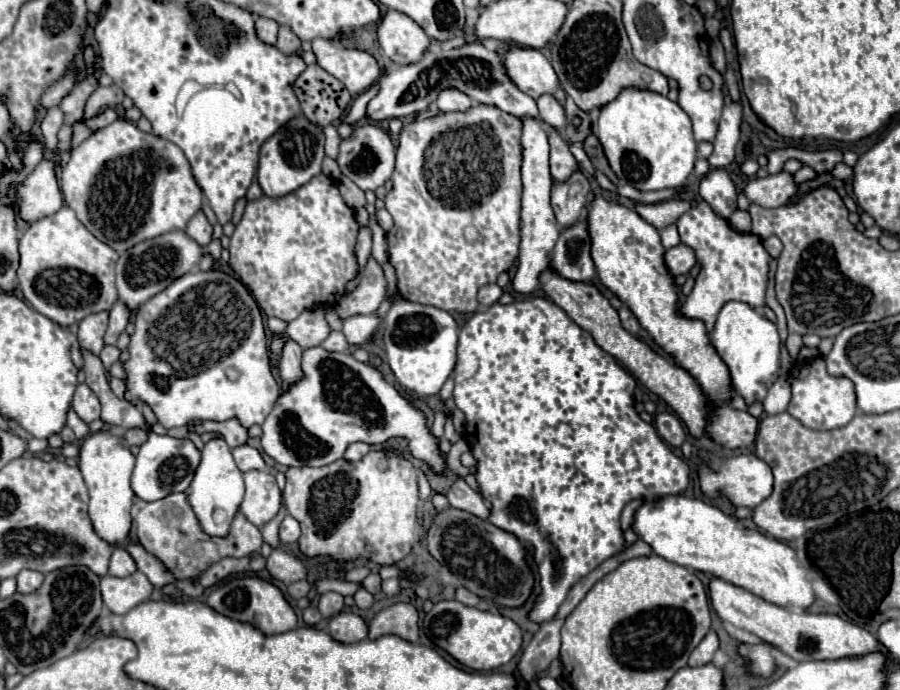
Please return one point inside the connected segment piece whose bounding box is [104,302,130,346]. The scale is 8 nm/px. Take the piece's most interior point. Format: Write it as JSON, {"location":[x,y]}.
{"location":[119,316]}

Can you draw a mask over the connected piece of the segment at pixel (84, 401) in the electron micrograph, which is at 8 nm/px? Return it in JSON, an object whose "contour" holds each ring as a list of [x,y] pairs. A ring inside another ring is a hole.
{"contour":[[[80,384],[74,392],[74,402],[72,408],[76,410],[78,418],[84,420],[86,424],[94,422],[100,418],[100,400],[98,396],[88,388],[88,384]]]}

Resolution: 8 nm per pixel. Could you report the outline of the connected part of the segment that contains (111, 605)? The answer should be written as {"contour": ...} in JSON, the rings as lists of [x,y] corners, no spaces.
{"contour":[[[134,572],[126,578],[116,576],[104,576],[100,582],[104,604],[114,614],[126,614],[140,602],[148,600],[154,586],[142,572]]]}

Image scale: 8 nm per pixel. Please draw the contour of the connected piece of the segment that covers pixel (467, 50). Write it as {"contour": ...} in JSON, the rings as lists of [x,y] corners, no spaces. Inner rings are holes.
{"contour":[[[464,44],[464,46],[444,46],[438,52],[426,52],[422,60],[406,64],[406,66],[396,66],[390,74],[384,74],[380,78],[380,92],[370,100],[366,116],[374,122],[390,120],[390,118],[404,118],[408,114],[424,112],[432,102],[436,102],[438,94],[446,88],[456,88],[464,92],[466,96],[478,100],[480,104],[496,106],[512,116],[532,116],[538,118],[538,108],[536,100],[524,94],[506,74],[504,68],[504,58],[478,44]]]}

